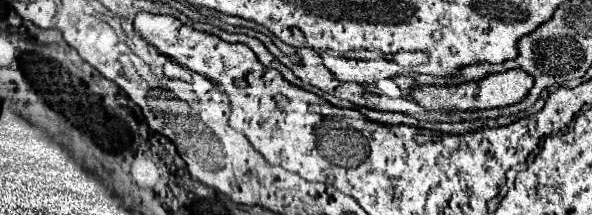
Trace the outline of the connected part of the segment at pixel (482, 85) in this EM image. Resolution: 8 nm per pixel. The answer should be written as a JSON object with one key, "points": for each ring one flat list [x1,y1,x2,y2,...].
{"points":[[506,70,506,72,498,72,498,74,488,74,480,80,474,82,464,82,458,86,414,86,410,90,412,98,428,110,474,110,474,108,498,108,498,106,508,106,514,102,520,102,528,90,532,88,534,80,532,76,528,76,528,72,520,72,520,70]]}

